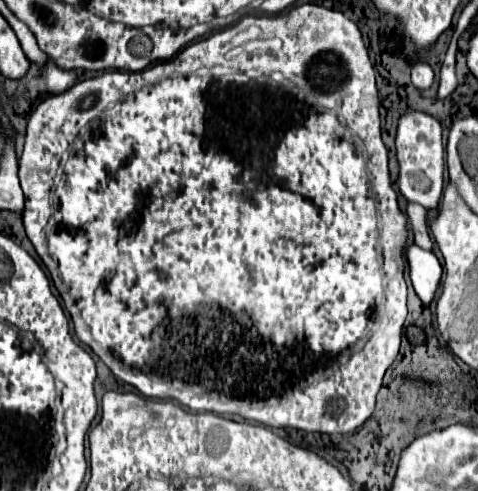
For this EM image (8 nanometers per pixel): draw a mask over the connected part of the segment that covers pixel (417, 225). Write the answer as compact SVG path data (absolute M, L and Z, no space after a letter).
M407 203L407 219L415 237L415 243L423 249L431 249L431 237L427 229L427 209L417 203Z

